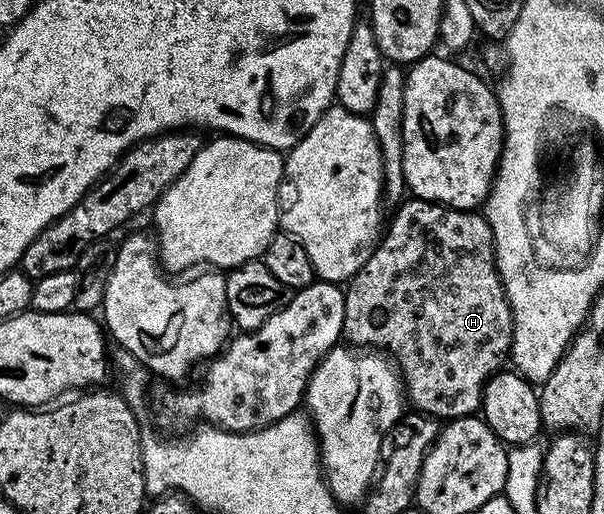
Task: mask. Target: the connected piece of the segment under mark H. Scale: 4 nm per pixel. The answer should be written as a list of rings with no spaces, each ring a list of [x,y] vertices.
[[[409,197],[395,207],[396,215],[392,223],[387,223],[376,251],[362,264],[362,268],[352,278],[349,278],[344,290],[344,332],[343,337],[349,338],[356,348],[371,348],[390,356],[398,367],[402,385],[406,391],[409,403],[417,406],[421,415],[433,420],[451,420],[475,415],[481,409],[484,397],[484,386],[505,365],[512,349],[512,309],[508,298],[504,295],[504,286],[500,282],[500,273],[496,271],[496,253],[492,243],[490,224],[483,213],[476,210],[455,210],[449,206],[440,206],[437,202],[427,202],[421,198]]]

